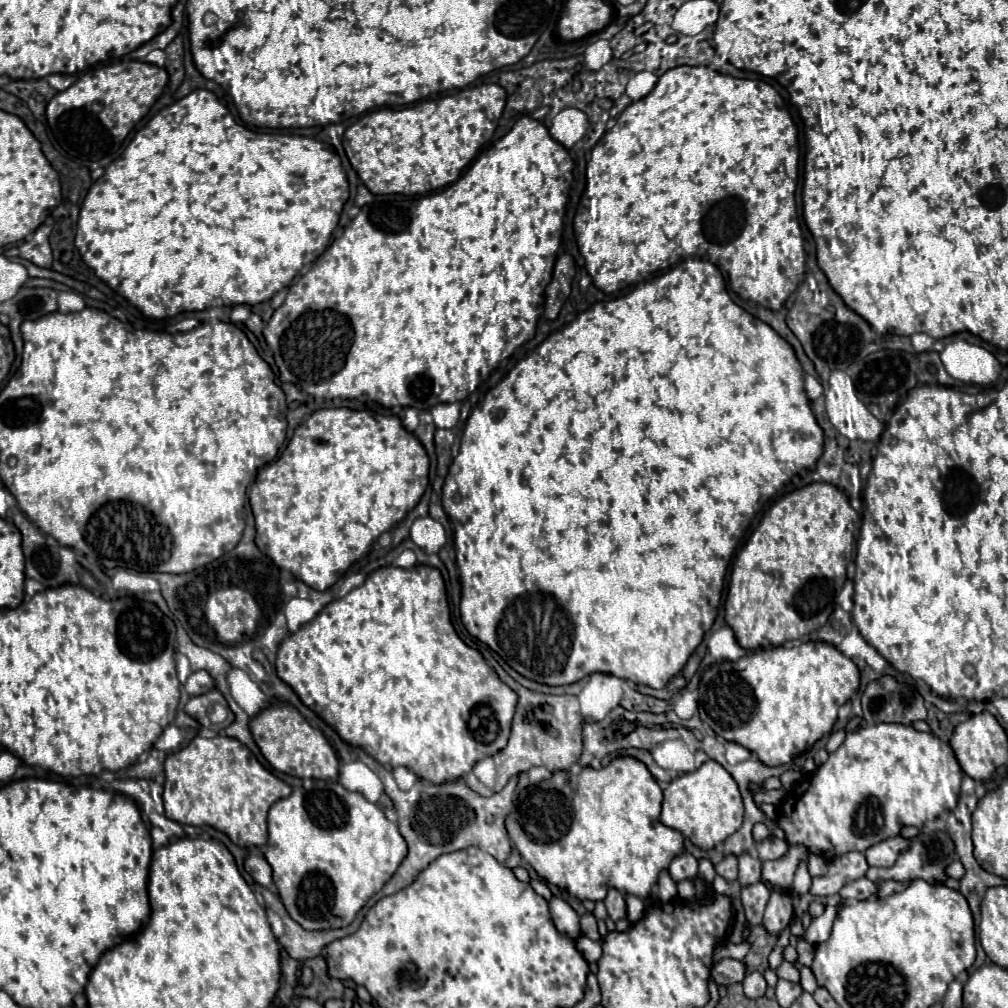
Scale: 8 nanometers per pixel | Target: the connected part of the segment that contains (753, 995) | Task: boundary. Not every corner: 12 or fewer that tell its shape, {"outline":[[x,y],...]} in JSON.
{"outline":[[754,971],[742,981],[744,995],[750,999],[764,997],[766,981]]}

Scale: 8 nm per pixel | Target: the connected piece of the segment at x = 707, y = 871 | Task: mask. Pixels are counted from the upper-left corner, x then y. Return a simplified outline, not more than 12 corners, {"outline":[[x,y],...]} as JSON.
{"outline":[[700,859],[698,877],[714,881],[716,871],[710,859]]}

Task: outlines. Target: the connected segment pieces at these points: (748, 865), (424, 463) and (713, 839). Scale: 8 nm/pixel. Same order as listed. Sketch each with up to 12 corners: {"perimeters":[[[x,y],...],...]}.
{"perimeters":[[[750,853],[740,855],[738,881],[760,881],[762,861]],[[314,411],[250,489],[256,545],[334,585],[418,505],[396,415]],[[708,759],[664,789],[660,821],[700,849],[742,825],[732,775]]]}

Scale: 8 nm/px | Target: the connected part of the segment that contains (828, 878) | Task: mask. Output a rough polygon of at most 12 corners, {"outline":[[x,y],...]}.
{"outline":[[860,851],[830,861],[824,877],[812,879],[810,895],[832,897],[848,881],[864,877]]}

